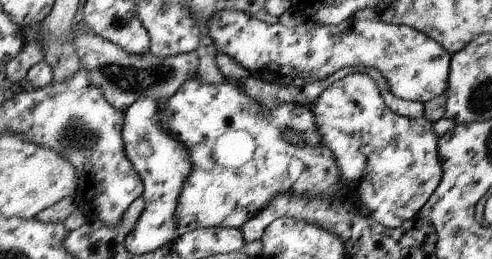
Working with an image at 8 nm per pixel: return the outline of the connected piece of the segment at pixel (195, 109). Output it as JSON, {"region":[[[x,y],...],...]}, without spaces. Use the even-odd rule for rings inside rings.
{"region":[[[197,77],[183,83],[183,88],[175,96],[172,96],[168,100],[163,100],[163,102],[166,104],[166,111],[162,112],[162,124],[189,149],[193,166],[193,172],[191,172],[191,176],[189,176],[187,183],[183,187],[182,200],[178,208],[181,236],[197,229],[206,229],[209,227],[233,227],[234,229],[241,229],[248,220],[251,220],[251,218],[263,211],[277,195],[293,195],[296,197],[305,197],[306,199],[322,197],[327,200],[326,197],[337,194],[341,196],[348,191],[347,187],[341,183],[341,179],[339,178],[339,168],[337,167],[337,161],[335,161],[333,151],[329,147],[323,147],[322,136],[318,131],[315,115],[309,107],[292,103],[281,104],[281,106],[267,113],[263,105],[260,105],[246,94],[243,94],[234,84],[229,83],[225,78],[223,82],[207,84]],[[287,131],[299,131],[306,140],[306,143],[302,147],[291,144],[284,138],[284,134]]]}

